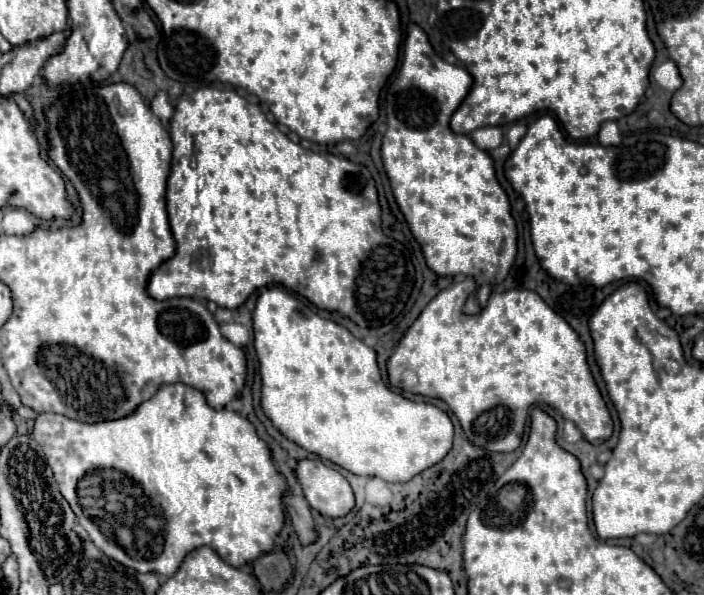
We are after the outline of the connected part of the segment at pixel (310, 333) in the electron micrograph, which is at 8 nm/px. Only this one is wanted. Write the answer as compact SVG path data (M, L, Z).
M268 287L260 293L252 323L254 349L262 377L260 405L272 425L288 441L294 441L306 451L316 453L354 475L374 475L390 483L410 481L414 475L422 473L422 469L442 461L450 451L454 437L450 417L430 403L416 403L390 391L380 377L376 351L356 339L346 327L314 313L302 313L300 301L280 287Z

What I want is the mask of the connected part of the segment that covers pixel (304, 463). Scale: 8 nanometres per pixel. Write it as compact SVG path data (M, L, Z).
M302 459L298 461L294 473L302 485L306 501L320 515L342 517L354 507L350 483L336 469L324 465L322 461Z

